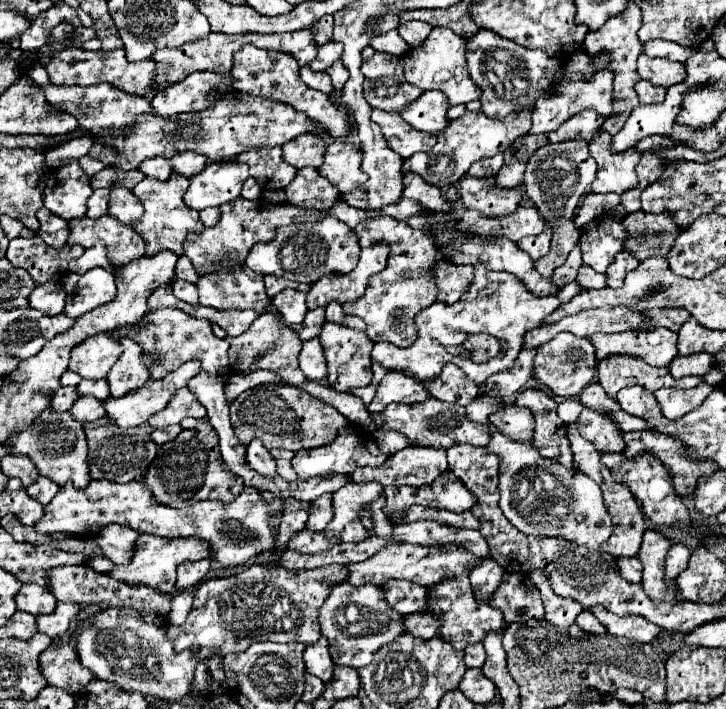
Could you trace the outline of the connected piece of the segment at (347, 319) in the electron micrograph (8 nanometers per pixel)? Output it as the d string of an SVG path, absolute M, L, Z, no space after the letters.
M330 303L330 305L326 307L326 321L330 321L330 323L338 323L338 325L344 325L344 327L352 327L352 329L366 331L366 323L364 323L362 319L344 315L340 303Z

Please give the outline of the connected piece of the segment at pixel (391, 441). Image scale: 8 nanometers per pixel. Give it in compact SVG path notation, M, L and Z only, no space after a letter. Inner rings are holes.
M378 429L374 435L376 435L376 443L380 445L380 449L382 449L386 455L394 455L396 451L400 451L400 449L412 445L404 435L398 435L398 431Z

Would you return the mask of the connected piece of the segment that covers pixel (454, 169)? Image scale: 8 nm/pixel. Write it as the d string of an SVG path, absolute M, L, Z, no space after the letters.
M524 109L516 115L508 115L506 119L490 119L482 111L466 111L462 117L448 123L448 131L444 131L444 135L438 135L438 141L430 151L416 153L410 159L406 159L402 165L402 173L416 173L416 175L432 173L440 177L444 187L456 185L460 177L468 173L474 161L484 157L494 157L496 153L508 149L508 145L512 145L516 137L526 135L530 131L530 115L532 111Z

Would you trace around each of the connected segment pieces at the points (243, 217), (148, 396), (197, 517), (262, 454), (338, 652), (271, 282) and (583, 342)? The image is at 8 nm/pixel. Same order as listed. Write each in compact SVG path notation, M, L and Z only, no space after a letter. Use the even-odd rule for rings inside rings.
M244 197L232 199L232 201L224 203L220 209L222 209L222 217L220 217L220 221L218 221L216 227L204 229L202 233L192 233L192 235L186 237L186 243L184 243L184 255L192 261L192 265L196 267L196 271L200 275L212 273L218 267L230 267L230 265L236 265L236 263L244 263L246 257L248 257L248 251L252 249L252 245L262 243L262 241L272 241L278 227L306 221L318 221L318 219L322 219L328 215L334 215L336 219L348 223L348 227L356 227L366 217L374 217L374 215L380 213L380 211L362 211L362 209L350 207L344 201L336 203L336 207L334 207L334 212L332 213L333 210L310 211L288 203L274 203L266 199L248 201Z
M188 361L176 371L168 373L164 379L154 381L148 379L146 385L134 393L128 393L122 399L108 397L104 401L104 407L108 411L108 417L116 421L118 427L138 427L142 425L150 415L158 413L168 405L172 395L182 389L188 379L192 379L200 371L198 361Z
M92 479L86 489L76 489L72 483L66 483L60 487L60 493L56 493L50 505L44 507L44 515L34 525L34 529L40 535L66 533L72 537L92 539L94 535L98 535L100 529L104 529L110 523L128 525L140 533L160 535L170 539L174 537L204 539L212 545L212 555L218 559L222 567L244 565L246 561L258 557L260 553L272 553L276 545L270 503L254 487L244 487L244 491L230 503L200 501L190 507L172 509L168 505L158 503L142 481L130 481L120 485L106 479L102 481ZM240 529L244 531L244 535L234 539L232 535L236 535L236 531Z
M252 439L252 443L246 447L246 463L260 475L270 475L270 477L278 475L274 459L270 451L260 443L260 439Z
M350 583L336 585L320 609L320 625L322 635L330 643L330 655L334 665L354 669L366 667L380 647L392 643L398 635L404 633L404 617L396 615L396 611L388 607L382 587L376 585L364 587L352 587Z
M264 275L264 283L266 283L266 293L270 295L270 299L280 293L282 289L290 287L290 289L296 289L296 291L308 291L310 285L302 285L302 283L294 283L294 281L288 281L288 279L276 279L274 275Z
M560 333L552 341L540 345L534 357L534 377L542 381L558 397L576 397L580 391L592 383L596 375L596 357L594 347L588 339L576 337L570 333Z

